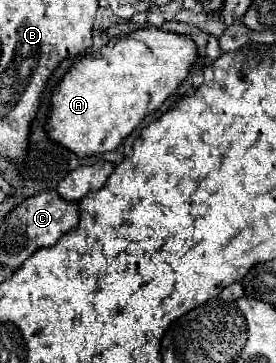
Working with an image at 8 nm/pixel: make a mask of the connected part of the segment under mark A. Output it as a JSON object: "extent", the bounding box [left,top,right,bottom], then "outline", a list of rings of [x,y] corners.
{"extent":[45,29,197,157],"outline":[[[137,29],[129,35],[113,37],[99,51],[87,53],[77,59],[57,87],[51,93],[51,111],[47,117],[45,131],[49,139],[67,147],[77,157],[91,157],[99,153],[107,153],[119,147],[119,143],[131,135],[131,131],[153,111],[157,111],[163,101],[179,87],[179,83],[187,77],[191,65],[195,63],[197,49],[191,37],[167,33],[161,29]]]}

